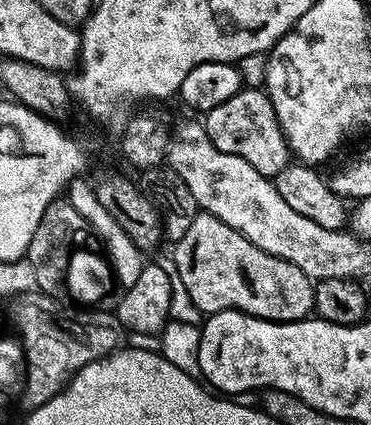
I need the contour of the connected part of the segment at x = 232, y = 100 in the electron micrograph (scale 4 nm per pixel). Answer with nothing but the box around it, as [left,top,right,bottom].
[202,89,292,180]

